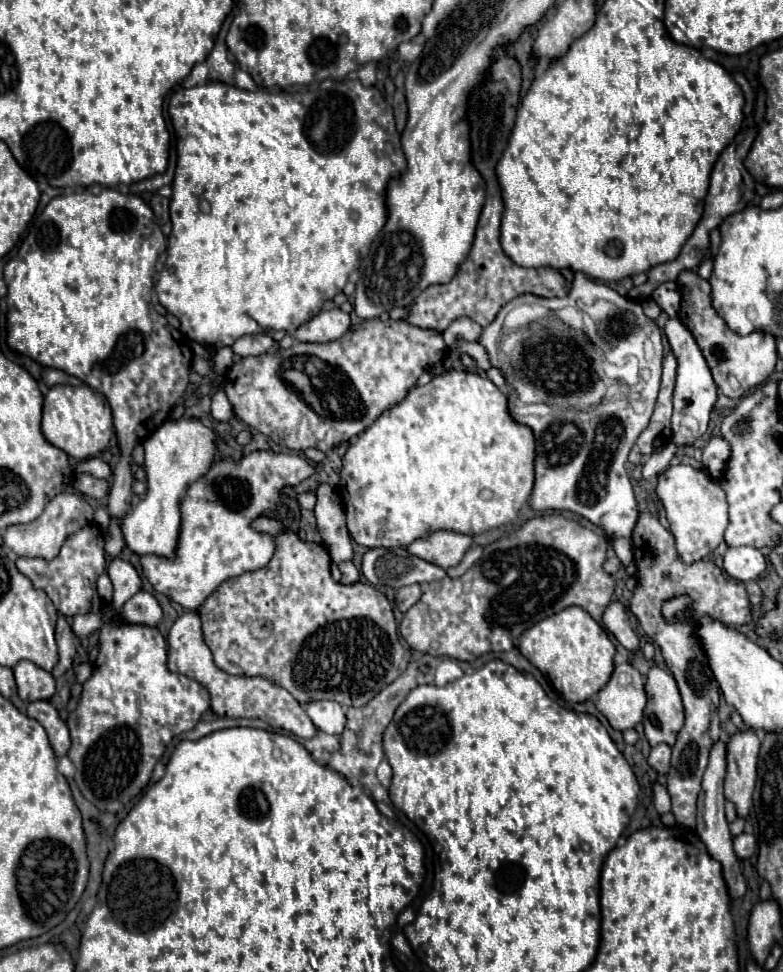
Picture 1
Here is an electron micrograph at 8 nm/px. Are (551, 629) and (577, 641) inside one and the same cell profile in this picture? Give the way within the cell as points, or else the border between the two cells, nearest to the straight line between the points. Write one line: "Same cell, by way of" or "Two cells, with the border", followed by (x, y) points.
Same cell, by way of (565, 632)

